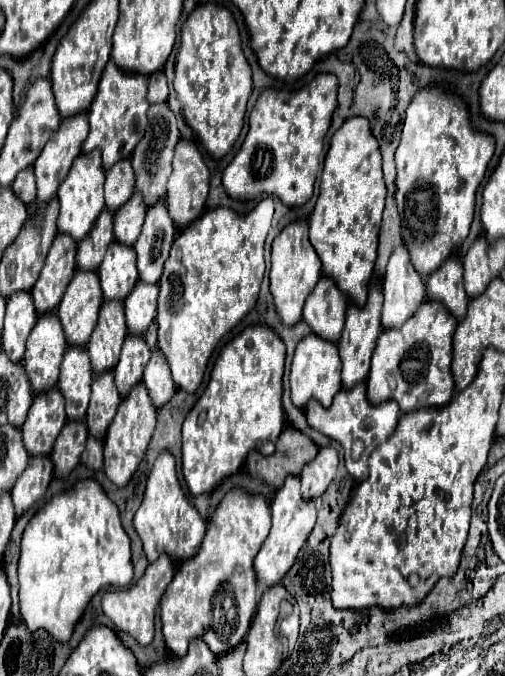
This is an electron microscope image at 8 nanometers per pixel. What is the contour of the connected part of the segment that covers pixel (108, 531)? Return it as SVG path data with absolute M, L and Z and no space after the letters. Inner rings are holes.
M80 481L70 491L54 495L28 523L20 541L20 559L18 559L18 597L20 613L24 625L30 631L44 629L56 641L68 641L74 625L82 617L90 599L108 585L128 585L134 575L130 539L122 527L120 513L114 501L104 493L98 481Z

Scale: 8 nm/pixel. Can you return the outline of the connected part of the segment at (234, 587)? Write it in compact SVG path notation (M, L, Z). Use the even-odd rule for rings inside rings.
M230 491L214 511L212 519L208 521L208 531L202 541L202 549L188 561L184 561L174 575L172 583L168 585L160 609L162 609L162 631L166 645L172 655L182 657L186 655L188 643L194 637L200 637L214 655L228 653L234 645L244 643L244 637L250 629L250 621L256 613L256 575L252 569L252 561L266 541L270 531L270 505L260 495L248 495L244 491Z

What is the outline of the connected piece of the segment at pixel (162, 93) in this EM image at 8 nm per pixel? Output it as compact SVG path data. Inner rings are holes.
M156 71L148 77L148 101L150 103L164 103L168 97L168 83L164 71Z

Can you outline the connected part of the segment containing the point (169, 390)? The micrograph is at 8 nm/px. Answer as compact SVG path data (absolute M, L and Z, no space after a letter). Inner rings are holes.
M156 349L152 353L152 357L144 369L142 383L146 385L150 399L154 399L154 407L166 405L172 399L172 395L176 393L176 383L172 381L172 375L170 375L170 365L166 363L160 349Z

